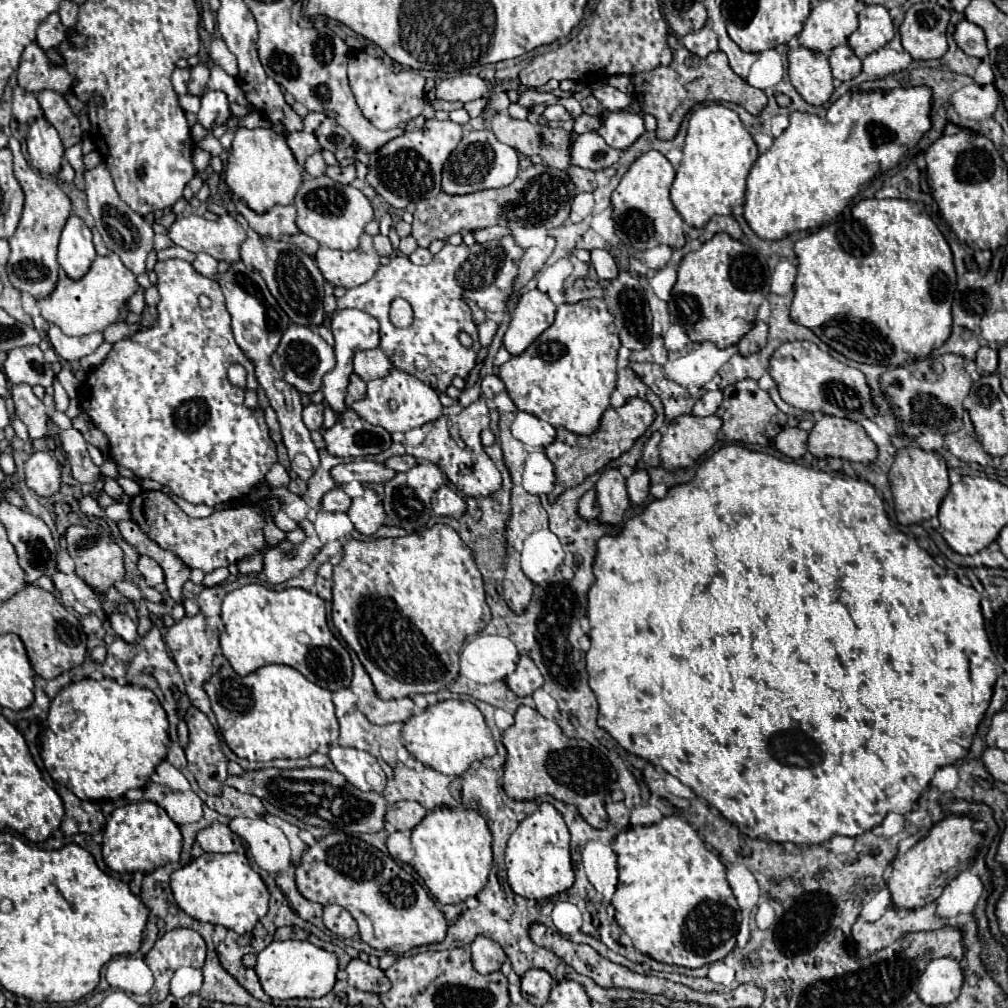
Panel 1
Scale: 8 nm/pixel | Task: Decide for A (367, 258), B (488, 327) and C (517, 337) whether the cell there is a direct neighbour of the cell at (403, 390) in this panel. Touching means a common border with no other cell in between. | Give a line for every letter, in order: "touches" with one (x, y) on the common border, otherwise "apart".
A: apart
B: apart
C: apart

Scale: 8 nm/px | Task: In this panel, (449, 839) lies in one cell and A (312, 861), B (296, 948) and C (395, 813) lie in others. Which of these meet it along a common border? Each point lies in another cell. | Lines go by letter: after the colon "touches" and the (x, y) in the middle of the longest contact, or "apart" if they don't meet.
A: touches (429, 894)
B: apart
C: touches (420, 821)

